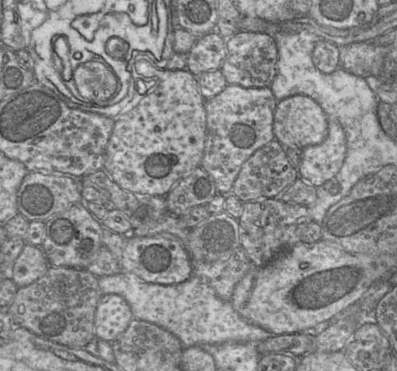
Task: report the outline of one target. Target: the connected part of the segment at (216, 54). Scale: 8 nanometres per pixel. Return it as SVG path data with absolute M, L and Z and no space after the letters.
M217 31L198 37L187 54L187 67L192 74L220 69L226 57L226 39Z

